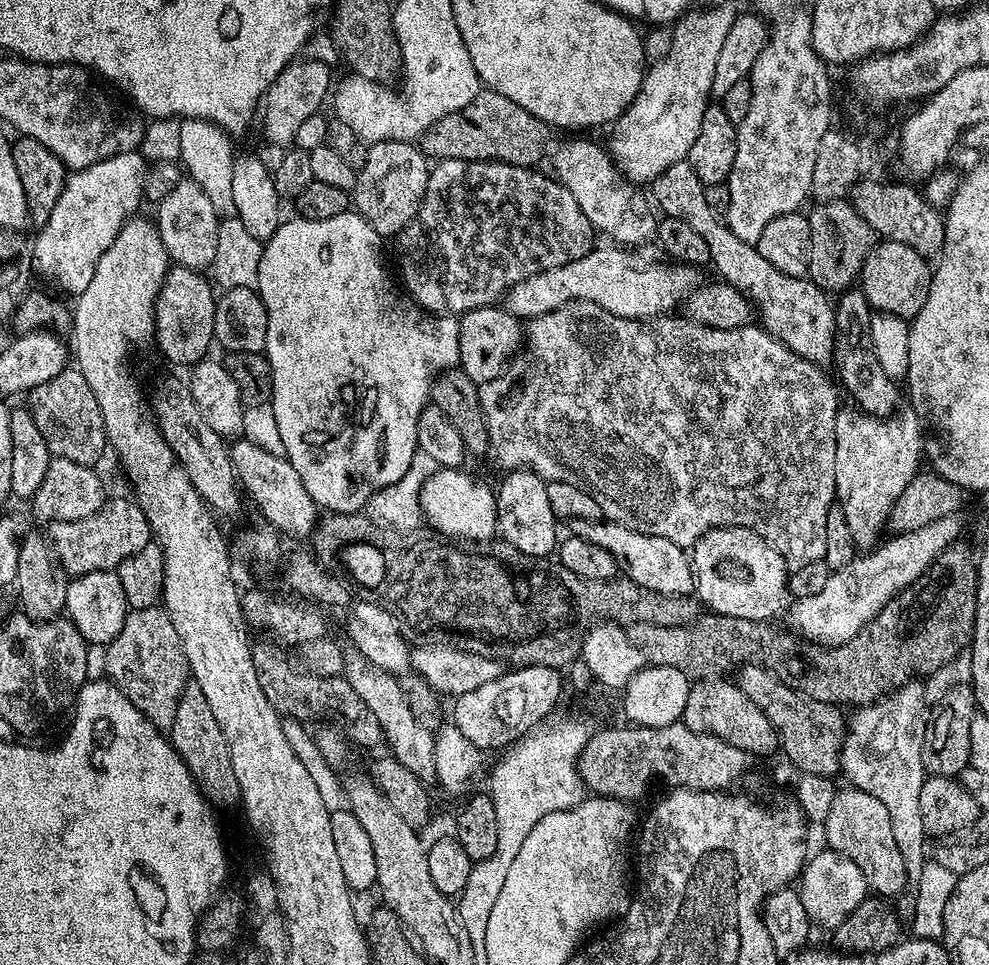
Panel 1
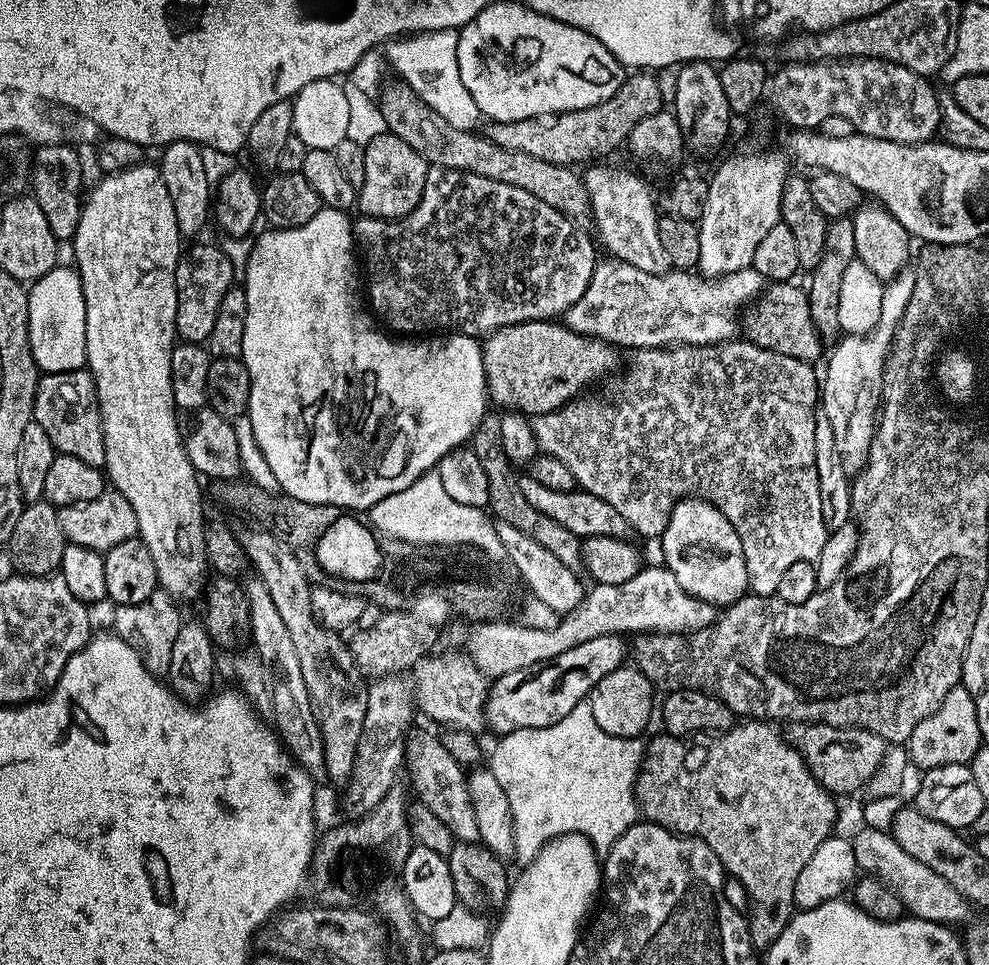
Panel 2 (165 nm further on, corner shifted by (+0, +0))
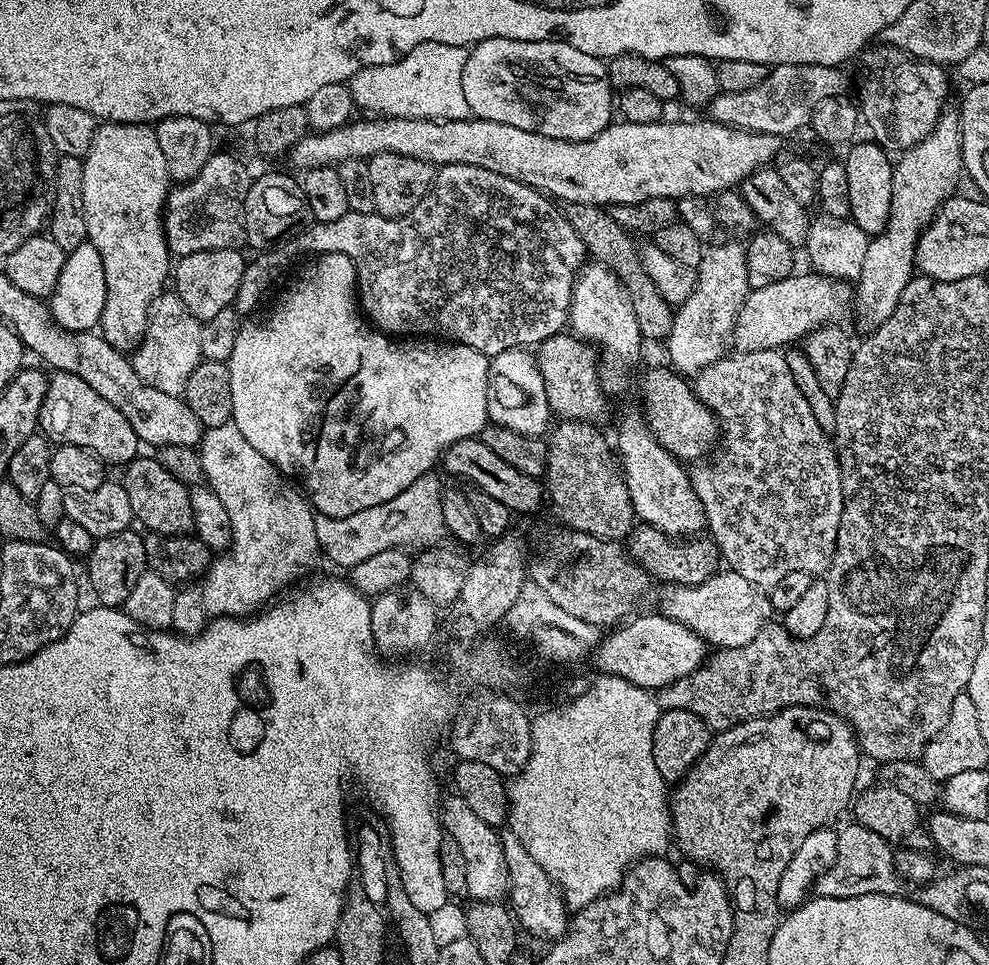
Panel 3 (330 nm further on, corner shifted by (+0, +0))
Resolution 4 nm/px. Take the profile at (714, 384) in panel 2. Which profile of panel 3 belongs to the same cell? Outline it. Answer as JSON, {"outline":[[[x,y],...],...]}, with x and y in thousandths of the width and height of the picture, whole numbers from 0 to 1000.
{"outline":[[[783,361],[736,367],[702,391],[704,411],[724,430],[729,440],[744,444],[744,453],[729,455],[719,476],[699,486],[700,503],[712,525],[715,546],[720,546],[718,555],[728,568],[731,583],[750,595],[754,603],[762,603],[762,607],[774,611],[787,607],[787,602],[803,591],[822,595],[838,592],[853,523],[849,480],[845,478],[842,457],[827,441],[795,379],[793,368]]]}

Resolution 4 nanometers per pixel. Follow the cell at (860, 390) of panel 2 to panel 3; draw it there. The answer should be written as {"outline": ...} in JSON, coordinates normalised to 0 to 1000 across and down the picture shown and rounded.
{"outline":[[[956,111],[944,135],[928,151],[909,159],[902,176],[902,204],[900,226],[894,237],[885,241],[876,255],[872,284],[863,294],[863,319],[870,322],[870,332],[878,338],[889,338],[904,325],[912,301],[922,291],[926,278],[926,253],[935,236],[946,225],[954,208],[968,202],[973,187],[975,165],[971,159],[971,118],[966,111]]]}

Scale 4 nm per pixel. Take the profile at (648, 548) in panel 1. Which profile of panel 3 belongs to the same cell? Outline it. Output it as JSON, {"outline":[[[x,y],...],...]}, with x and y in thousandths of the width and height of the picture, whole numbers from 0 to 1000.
{"outline":[[[483,454],[476,456],[464,456],[459,458],[449,467],[447,474],[447,485],[450,485],[457,493],[462,493],[465,497],[470,497],[480,509],[490,510],[499,520],[508,520],[508,524],[514,526],[515,532],[522,531],[542,531],[546,526],[546,521],[551,521],[552,510],[547,498],[536,491],[528,491],[521,483],[516,483],[491,458]]]}

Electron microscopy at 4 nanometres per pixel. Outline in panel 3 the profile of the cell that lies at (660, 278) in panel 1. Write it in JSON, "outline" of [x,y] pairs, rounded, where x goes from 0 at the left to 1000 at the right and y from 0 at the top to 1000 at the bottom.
{"outline":[[[820,280],[814,282],[814,286],[802,284],[787,292],[761,297],[757,302],[744,331],[744,341],[740,343],[740,356],[745,366],[780,361],[789,363],[804,358],[823,341],[851,333],[857,319],[859,323],[863,315],[863,303],[856,293],[840,290]]]}

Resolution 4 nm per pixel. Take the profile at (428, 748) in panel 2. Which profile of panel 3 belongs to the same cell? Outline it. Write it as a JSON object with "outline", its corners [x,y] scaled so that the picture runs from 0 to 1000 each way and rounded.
{"outline":[[[450,824],[444,838],[445,857],[449,859],[452,869],[463,873],[471,892],[472,927],[477,928],[478,934],[509,934],[514,926],[514,903],[507,863],[483,848],[465,824]]]}

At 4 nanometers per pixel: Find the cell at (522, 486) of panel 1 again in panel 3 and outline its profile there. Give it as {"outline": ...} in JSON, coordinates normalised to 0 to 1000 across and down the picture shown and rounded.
{"outline":[[[517,361],[508,363],[508,367],[494,372],[491,421],[496,438],[513,441],[515,446],[524,446],[524,450],[549,453],[555,447],[560,432],[556,425],[556,417],[552,412],[552,400],[548,396],[548,388],[537,364]]]}

